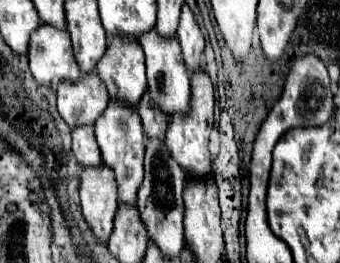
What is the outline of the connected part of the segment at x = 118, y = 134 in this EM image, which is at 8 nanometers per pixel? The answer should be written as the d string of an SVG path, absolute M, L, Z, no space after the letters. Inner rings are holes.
M109 102L107 110L97 120L95 138L101 148L103 164L109 166L117 182L117 202L119 206L135 206L137 190L143 180L143 156L145 156L145 136L141 120L137 118L135 108L125 108L121 102Z

